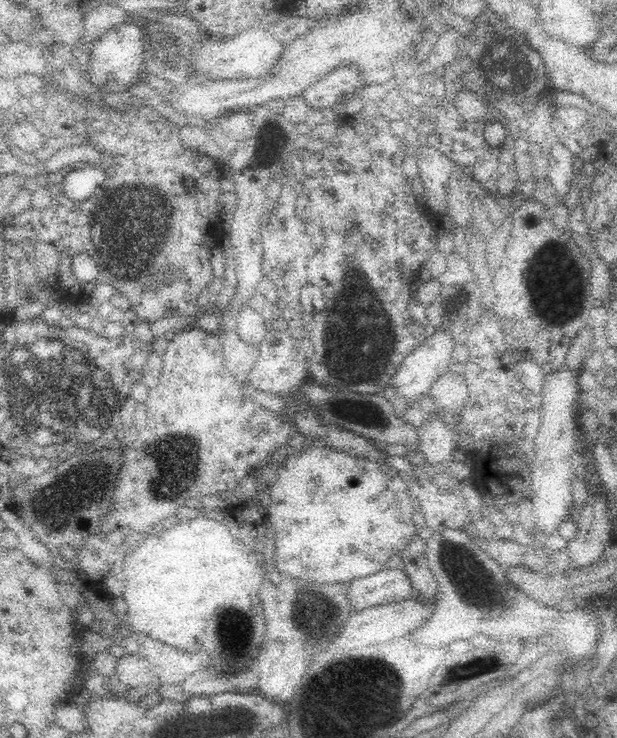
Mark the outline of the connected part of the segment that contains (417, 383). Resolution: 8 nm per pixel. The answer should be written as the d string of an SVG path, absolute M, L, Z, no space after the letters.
M438 330L434 336L426 338L398 366L392 378L396 394L410 400L428 394L432 384L448 370L452 348L452 337L446 330Z

